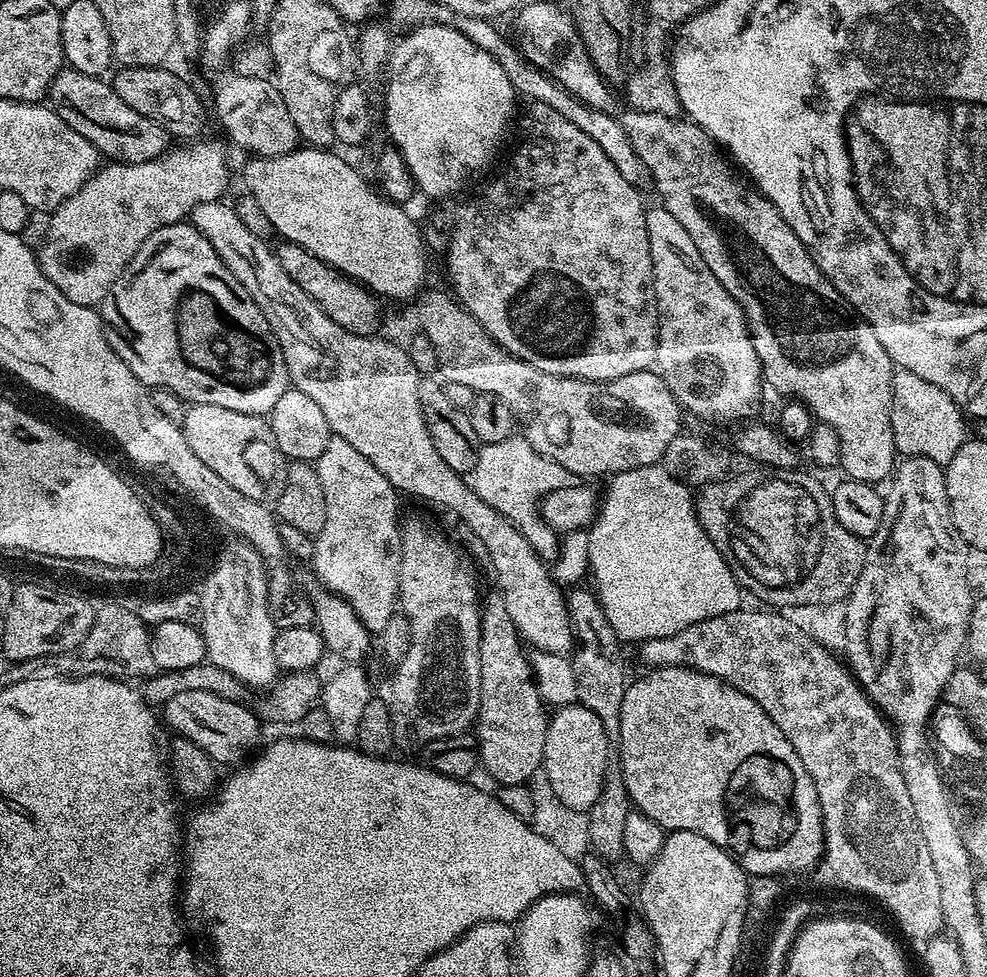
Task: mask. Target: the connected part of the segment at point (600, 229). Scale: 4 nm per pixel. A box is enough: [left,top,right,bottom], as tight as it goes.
[448,103,660,381]

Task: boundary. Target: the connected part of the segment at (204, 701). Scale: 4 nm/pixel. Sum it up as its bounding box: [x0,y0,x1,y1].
[162,690,261,766]

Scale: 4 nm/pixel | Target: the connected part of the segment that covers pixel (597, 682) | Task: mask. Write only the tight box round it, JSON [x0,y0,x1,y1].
[567,586,631,860]

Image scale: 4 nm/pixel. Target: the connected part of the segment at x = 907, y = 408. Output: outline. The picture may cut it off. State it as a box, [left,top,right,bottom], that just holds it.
[890,368,970,466]

